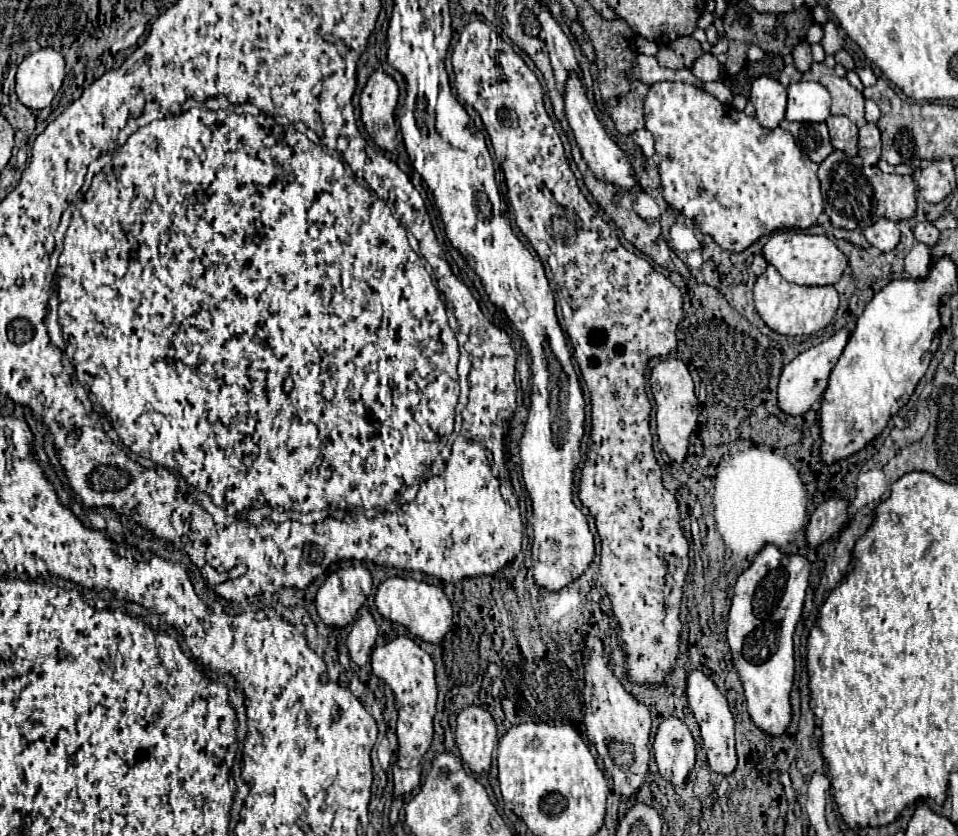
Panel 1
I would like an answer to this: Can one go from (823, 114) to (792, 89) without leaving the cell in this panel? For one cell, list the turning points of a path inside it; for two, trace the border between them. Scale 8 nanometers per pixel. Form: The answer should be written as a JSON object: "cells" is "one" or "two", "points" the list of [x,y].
{"cells":"one","points":[[808,102]]}

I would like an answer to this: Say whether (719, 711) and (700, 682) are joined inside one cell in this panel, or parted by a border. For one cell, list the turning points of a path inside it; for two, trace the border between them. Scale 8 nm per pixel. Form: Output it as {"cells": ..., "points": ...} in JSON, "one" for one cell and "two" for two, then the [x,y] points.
{"cells":"one","points":[[708,697]]}

